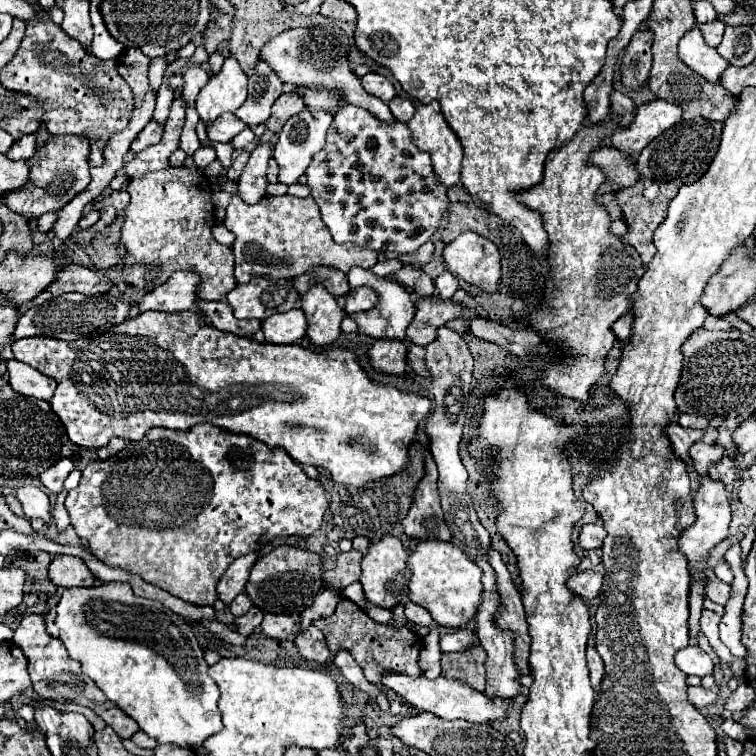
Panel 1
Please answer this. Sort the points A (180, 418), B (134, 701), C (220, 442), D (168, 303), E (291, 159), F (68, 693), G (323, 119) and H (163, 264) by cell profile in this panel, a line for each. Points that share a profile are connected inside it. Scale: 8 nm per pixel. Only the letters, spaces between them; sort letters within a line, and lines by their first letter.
A
B
C
D
E G
F
H

